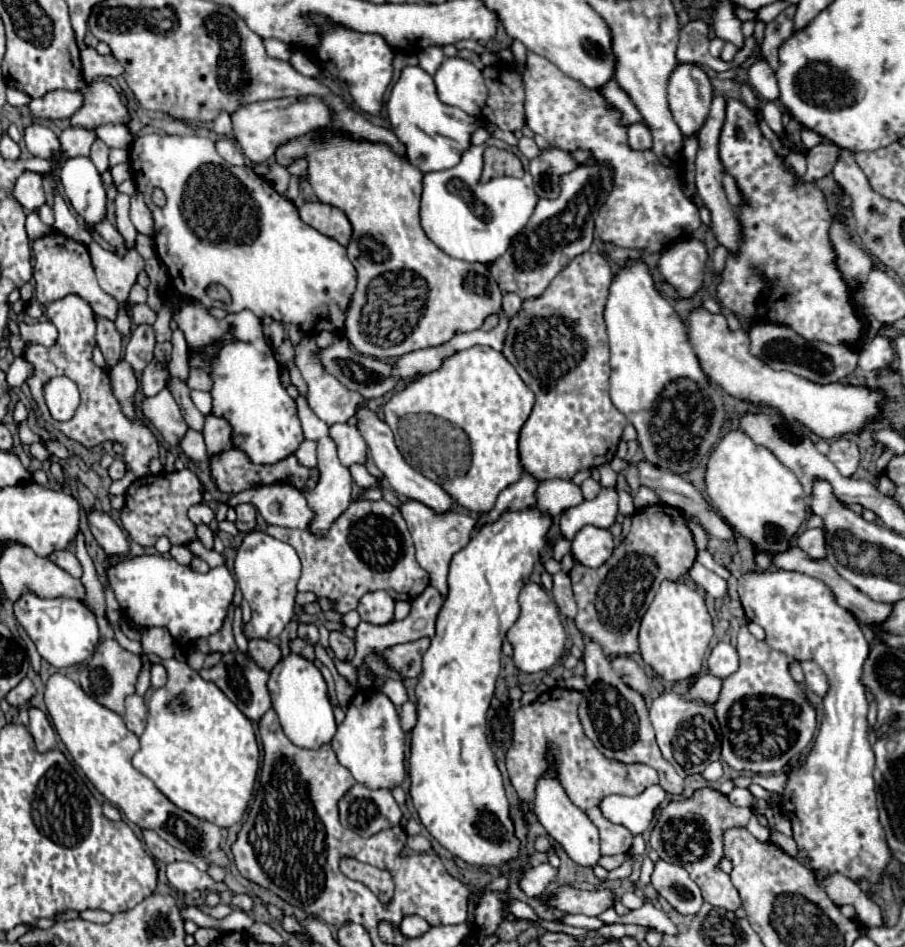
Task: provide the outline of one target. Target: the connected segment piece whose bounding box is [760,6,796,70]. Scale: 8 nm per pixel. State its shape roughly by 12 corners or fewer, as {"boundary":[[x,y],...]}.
{"boundary":[[796,6],[766,24],[760,52],[778,70],[778,50],[794,34]]}

